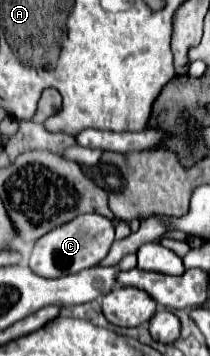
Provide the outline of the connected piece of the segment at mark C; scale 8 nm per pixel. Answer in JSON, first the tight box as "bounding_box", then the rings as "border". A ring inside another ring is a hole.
{"bounding_box":[29,214,115,278],"border":[[[81,214],[65,222],[63,226],[53,228],[47,236],[35,242],[29,258],[29,268],[43,278],[61,278],[67,274],[77,274],[85,268],[95,266],[101,258],[105,258],[113,240],[115,228],[109,218],[101,214]]]}

